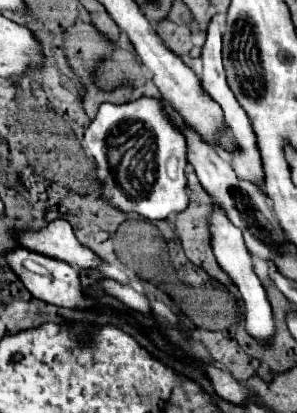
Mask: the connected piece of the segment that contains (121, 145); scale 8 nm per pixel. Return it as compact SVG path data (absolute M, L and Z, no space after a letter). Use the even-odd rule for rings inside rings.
M140 96L134 102L124 104L102 104L96 118L84 132L82 146L96 158L98 178L104 186L104 198L122 212L138 212L148 220L162 220L174 212L182 212L188 206L188 182L184 176L186 166L186 138L182 130L170 118L170 110L166 108L162 98ZM170 156L178 158L178 176L170 178L166 172L166 160Z

